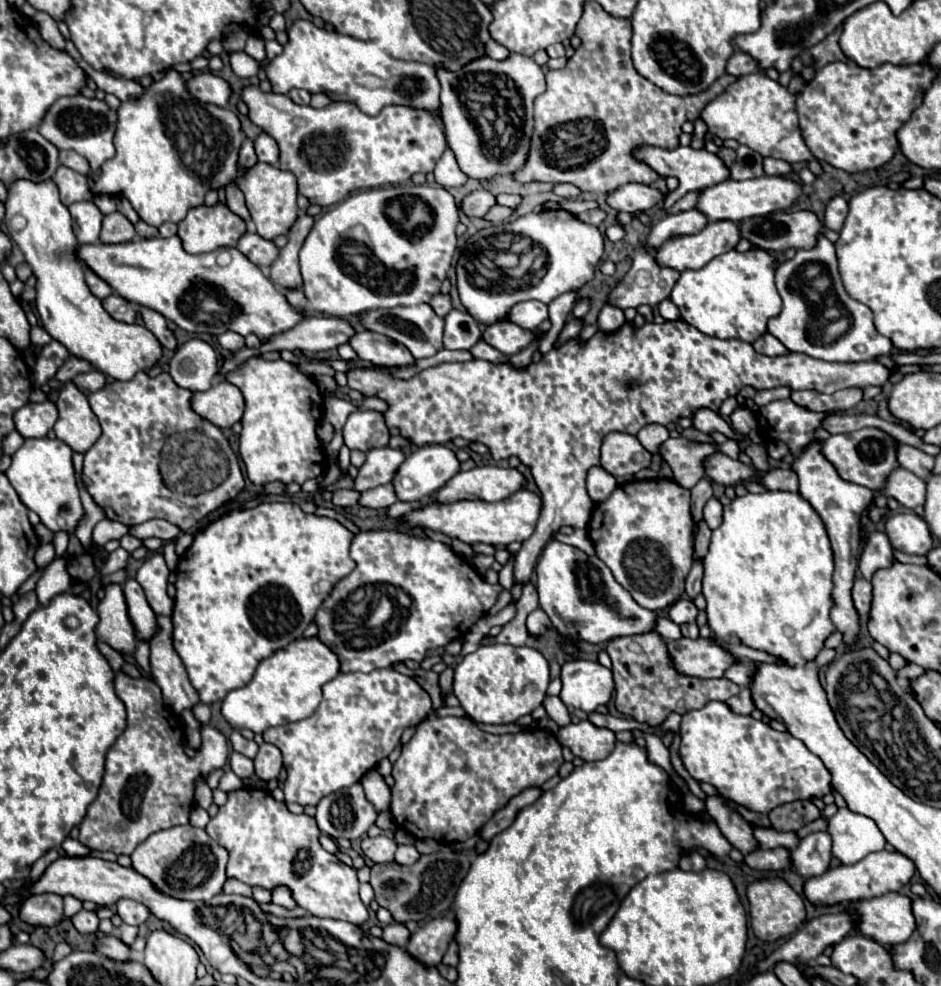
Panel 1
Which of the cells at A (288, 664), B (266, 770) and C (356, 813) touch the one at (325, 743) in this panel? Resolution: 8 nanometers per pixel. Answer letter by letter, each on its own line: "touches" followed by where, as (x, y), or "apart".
A: touches (305, 717)
B: touches (279, 750)
C: touches (336, 790)

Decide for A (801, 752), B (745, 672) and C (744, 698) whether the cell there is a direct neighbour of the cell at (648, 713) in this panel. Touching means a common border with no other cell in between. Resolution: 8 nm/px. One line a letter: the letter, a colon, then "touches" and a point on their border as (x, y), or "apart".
A: touches (702, 706)
B: touches (732, 681)
C: touches (734, 695)

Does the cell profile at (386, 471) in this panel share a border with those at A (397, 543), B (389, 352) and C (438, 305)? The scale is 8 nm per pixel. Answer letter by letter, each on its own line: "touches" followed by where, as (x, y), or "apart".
A: apart
B: apart
C: apart

